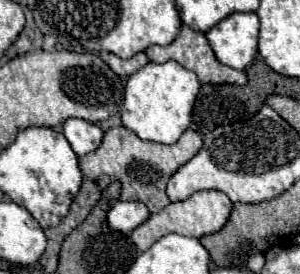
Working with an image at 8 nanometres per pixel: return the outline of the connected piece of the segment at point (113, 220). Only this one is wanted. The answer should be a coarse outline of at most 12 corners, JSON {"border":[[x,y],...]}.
{"border":[[117,201],[107,223],[129,233],[149,217],[141,201]]}

